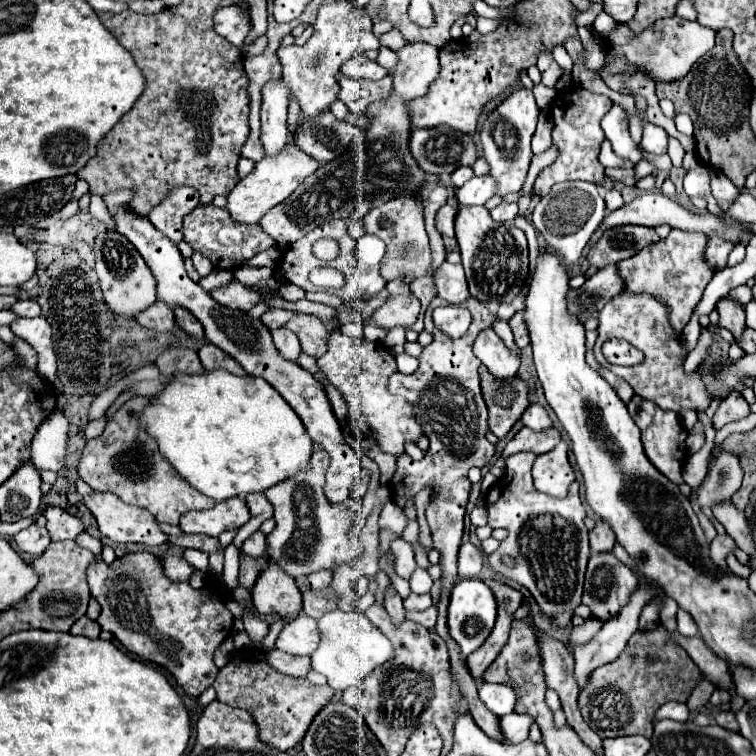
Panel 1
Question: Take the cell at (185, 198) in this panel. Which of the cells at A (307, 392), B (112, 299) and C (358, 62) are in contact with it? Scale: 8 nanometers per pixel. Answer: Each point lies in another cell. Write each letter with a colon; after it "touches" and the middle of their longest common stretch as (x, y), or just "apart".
A: touches (161, 232)
B: apart
C: apart

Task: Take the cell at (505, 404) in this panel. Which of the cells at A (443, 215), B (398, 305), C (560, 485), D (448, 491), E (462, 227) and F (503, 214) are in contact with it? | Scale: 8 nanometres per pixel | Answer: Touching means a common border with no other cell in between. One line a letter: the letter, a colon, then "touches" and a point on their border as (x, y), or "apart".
A: apart
B: apart
C: apart
D: touches (482, 396)
E: apart
F: apart

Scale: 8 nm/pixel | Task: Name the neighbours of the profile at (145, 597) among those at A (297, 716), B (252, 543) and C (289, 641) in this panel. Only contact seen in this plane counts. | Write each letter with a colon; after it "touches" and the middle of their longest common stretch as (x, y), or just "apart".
A: touches (215, 677)
B: apart
C: apart

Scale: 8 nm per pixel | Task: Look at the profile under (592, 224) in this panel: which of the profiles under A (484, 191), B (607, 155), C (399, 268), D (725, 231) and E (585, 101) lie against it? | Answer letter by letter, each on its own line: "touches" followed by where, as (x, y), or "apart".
A: apart
B: apart
C: apart
D: touches (598, 228)
E: touches (570, 180)

